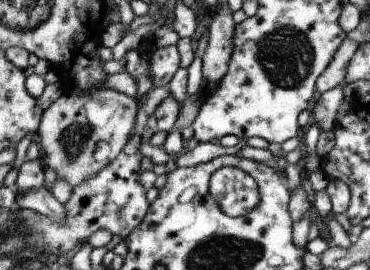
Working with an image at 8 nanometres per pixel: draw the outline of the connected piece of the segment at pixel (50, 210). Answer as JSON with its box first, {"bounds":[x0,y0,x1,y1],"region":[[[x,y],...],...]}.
{"bounds":[17,186,67,224],"region":[[[43,186],[41,189],[28,192],[18,191],[17,194],[19,195],[17,201],[21,208],[34,210],[38,214],[50,217],[50,219],[56,221],[58,224],[67,221],[65,205],[58,201],[46,187]]]}

